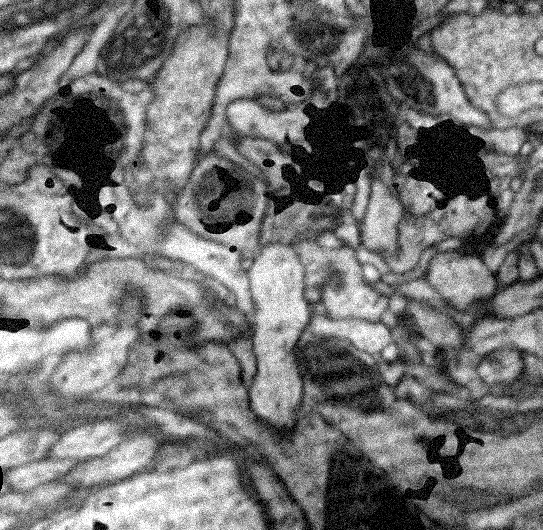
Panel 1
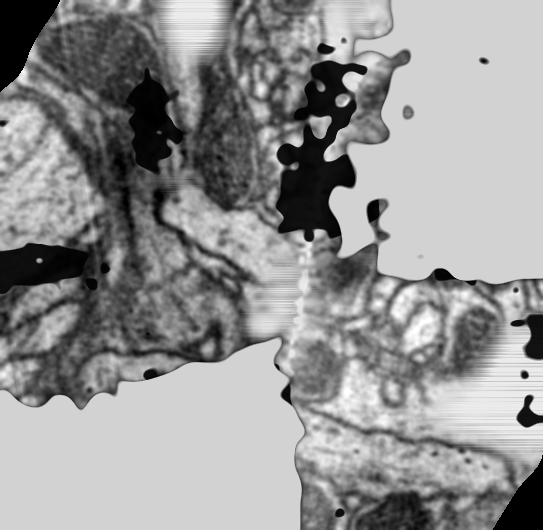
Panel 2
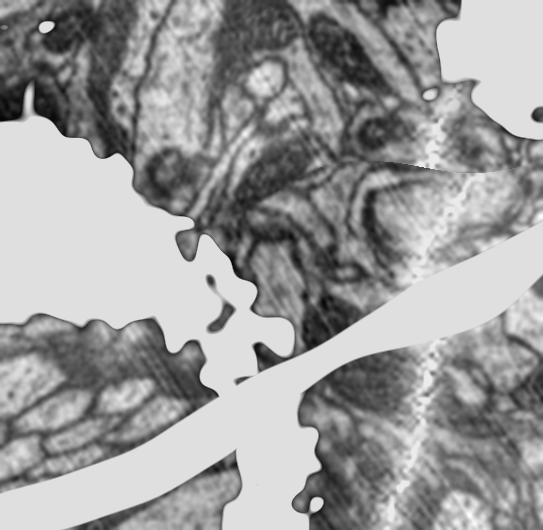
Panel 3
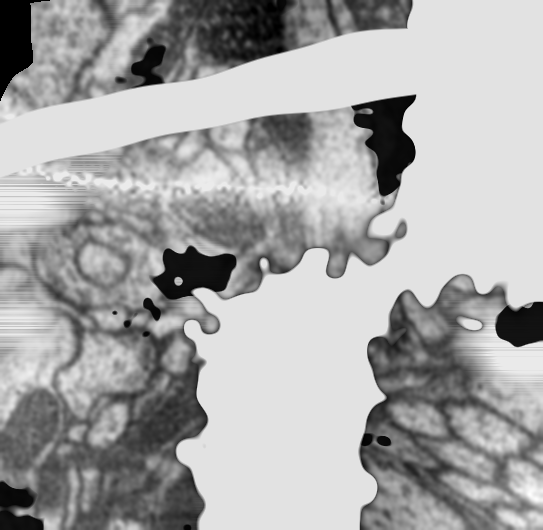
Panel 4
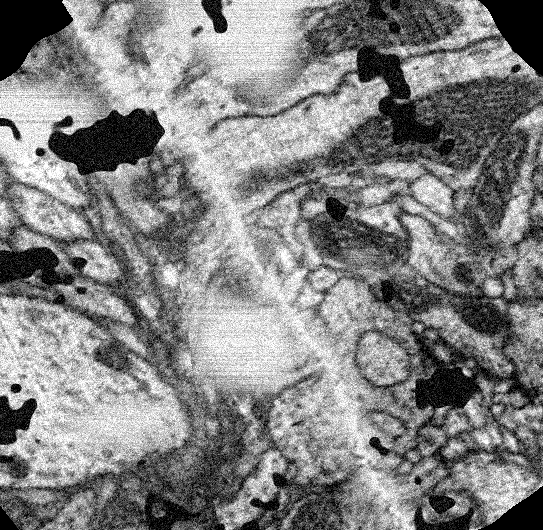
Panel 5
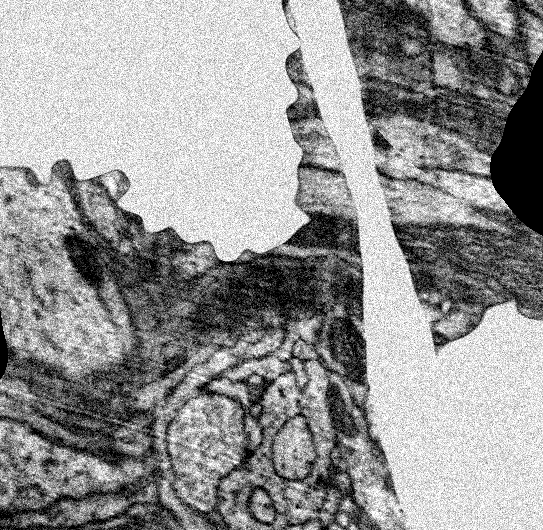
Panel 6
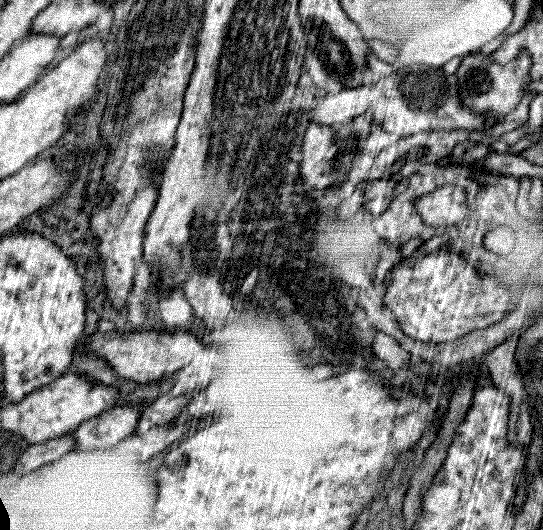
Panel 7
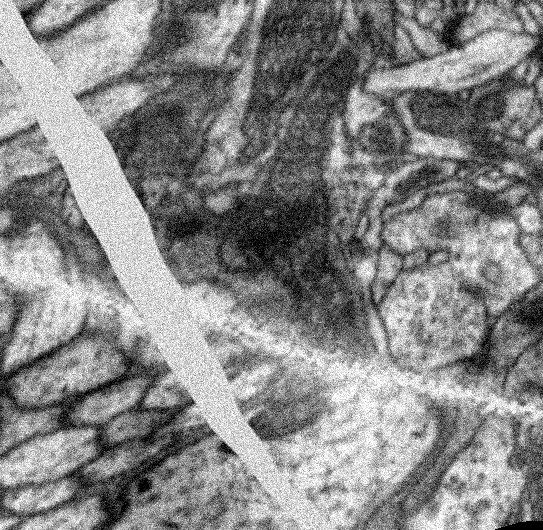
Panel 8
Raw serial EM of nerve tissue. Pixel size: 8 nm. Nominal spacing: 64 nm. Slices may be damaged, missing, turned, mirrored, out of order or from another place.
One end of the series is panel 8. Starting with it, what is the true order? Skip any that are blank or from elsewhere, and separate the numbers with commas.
8, 7, 6, 5, 4, 3, 2, 1

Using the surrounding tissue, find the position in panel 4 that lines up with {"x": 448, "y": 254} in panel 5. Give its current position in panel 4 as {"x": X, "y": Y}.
{"x": 162, "y": 155}

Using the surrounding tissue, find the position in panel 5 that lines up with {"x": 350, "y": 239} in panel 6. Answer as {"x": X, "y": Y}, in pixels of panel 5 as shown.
{"x": 300, "y": 163}

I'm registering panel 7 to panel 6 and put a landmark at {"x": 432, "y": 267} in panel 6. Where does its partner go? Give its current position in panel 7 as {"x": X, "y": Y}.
{"x": 252, "y": 168}

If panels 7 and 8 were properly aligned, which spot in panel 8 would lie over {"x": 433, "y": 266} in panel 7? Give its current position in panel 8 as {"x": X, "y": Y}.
{"x": 427, "y": 286}

